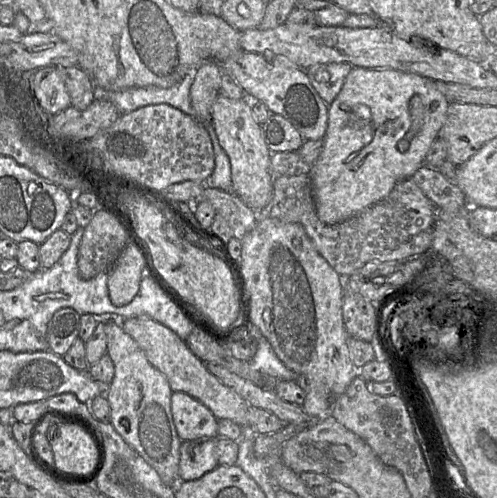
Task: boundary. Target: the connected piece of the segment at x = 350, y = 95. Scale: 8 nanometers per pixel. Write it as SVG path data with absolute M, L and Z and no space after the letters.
M352 66L339 94L334 101L328 105L328 125L323 138L323 150L309 171L316 213L323 223L327 225L338 224L374 205L384 199L399 181L411 178L412 175L425 164L425 156L432 143L439 136L439 132L445 123L450 104L449 100L438 90L434 81L435 80L415 73L403 72L396 69Z

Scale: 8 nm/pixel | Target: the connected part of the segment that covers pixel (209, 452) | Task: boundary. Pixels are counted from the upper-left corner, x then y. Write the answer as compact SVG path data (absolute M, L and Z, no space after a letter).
M216 438L184 441L179 448L179 482L200 479L218 466Z

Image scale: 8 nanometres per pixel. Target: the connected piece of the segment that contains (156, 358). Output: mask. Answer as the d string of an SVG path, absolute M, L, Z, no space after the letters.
M148 316L125 319L121 326L138 344L149 364L164 376L172 392L188 395L205 406L217 419L227 419L243 427L248 426L247 412L251 406L237 393L221 384L206 368L206 364L194 356L185 341L166 326Z

